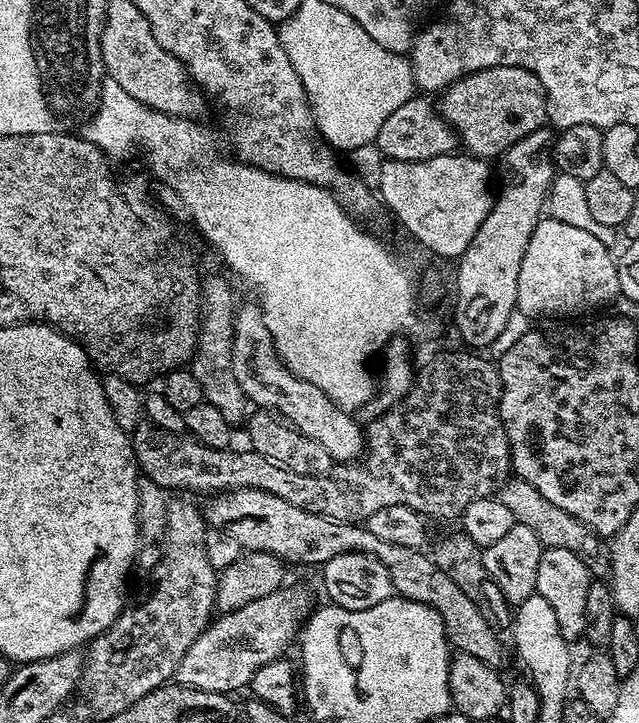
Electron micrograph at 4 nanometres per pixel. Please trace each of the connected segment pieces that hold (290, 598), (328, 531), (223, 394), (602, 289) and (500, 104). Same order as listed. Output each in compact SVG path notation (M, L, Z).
M281 586L276 592L266 594L265 597L249 602L248 605L232 612L217 615L209 623L208 627L200 633L199 638L190 645L182 662L178 662L175 683L185 684L198 690L210 690L211 692L222 692L225 694L236 694L239 688L247 689L252 683L254 674L266 662L274 662L285 655L288 643L297 639L302 625L310 615L313 607L312 600L304 588L288 588Z
M239 488L233 492L217 492L209 500L212 501L206 506L203 505L202 508L205 521L211 527L220 528L226 534L230 534L230 538L234 538L234 542L238 542L241 549L248 552L266 552L286 562L293 560L296 564L316 564L316 566L323 566L326 562L330 562L330 558L336 558L343 552L365 552L378 558L378 562L382 562L382 566L386 566L386 570L390 574L395 595L404 596L407 600L414 602L428 604L438 613L444 623L444 629L448 631L448 643L456 652L470 654L472 658L478 658L478 662L486 662L486 666L491 668L499 669L501 667L500 663L504 660L504 644L500 641L503 640L501 633L493 630L490 622L486 622L486 618L482 618L482 610L478 610L478 606L474 606L474 602L470 602L470 597L462 591L462 586L458 586L458 582L451 580L444 571L438 570L438 566L427 551L410 546L394 546L394 542L386 542L386 538L378 538L378 534L374 534L371 527L360 524L343 524L340 520L331 520L325 516L310 514L298 506L290 506L290 502L286 502L286 498L278 498L274 494L262 490Z
M218 273L206 275L200 282L200 326L196 329L196 351L192 353L190 371L202 386L206 403L214 406L233 426L243 425L250 415L250 403L234 378L231 362L234 303L228 280Z
M551 218L541 219L536 225L534 234L530 234L530 242L526 246L526 255L522 258L522 270L518 270L518 298L516 306L521 316L576 316L587 308L596 308L607 300L620 296L618 286L618 270L613 249L603 244L592 233L577 226Z
M494 66L461 76L443 89L440 98L440 115L456 133L463 151L477 158L503 156L514 142L545 127L548 120L548 98L542 82L530 70L518 66Z

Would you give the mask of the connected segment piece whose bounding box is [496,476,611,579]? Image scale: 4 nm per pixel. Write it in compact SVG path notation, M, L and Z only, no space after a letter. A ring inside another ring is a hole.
M514 476L500 486L496 497L504 506L509 507L510 514L513 514L518 524L530 527L530 530L537 534L543 547L570 550L581 558L590 576L597 579L609 577L611 566L609 543L590 530L585 523L579 522L572 514L568 514L566 510L561 510L552 502L547 502L534 486Z

